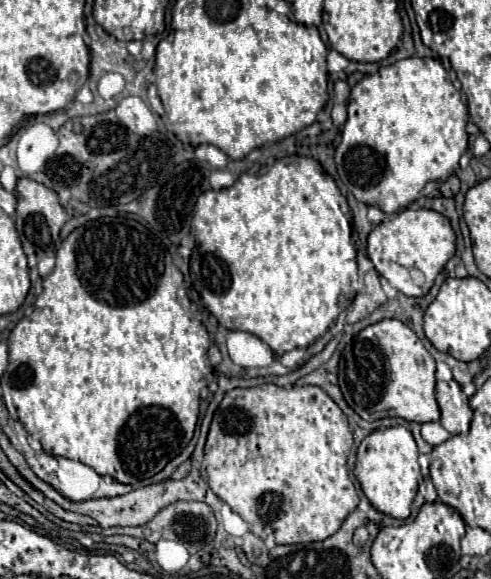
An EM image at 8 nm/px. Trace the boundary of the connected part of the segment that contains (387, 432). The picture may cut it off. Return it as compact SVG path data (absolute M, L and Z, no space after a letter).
M401 425L377 429L371 435L367 435L359 449L357 449L357 465L355 465L355 477L361 483L361 489L369 503L395 519L407 519L411 515L411 503L417 493L417 477L419 477L419 463L417 463L419 451L417 443Z

